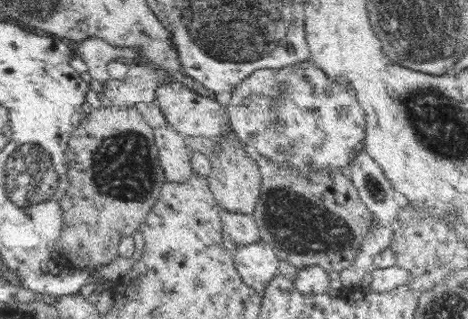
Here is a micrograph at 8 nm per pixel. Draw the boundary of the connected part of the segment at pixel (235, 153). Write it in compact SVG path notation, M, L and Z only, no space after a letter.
M226 136L218 141L222 142L218 152L209 156L212 170L208 181L213 198L222 210L253 216L261 196L261 173L252 158L253 153L233 136Z

